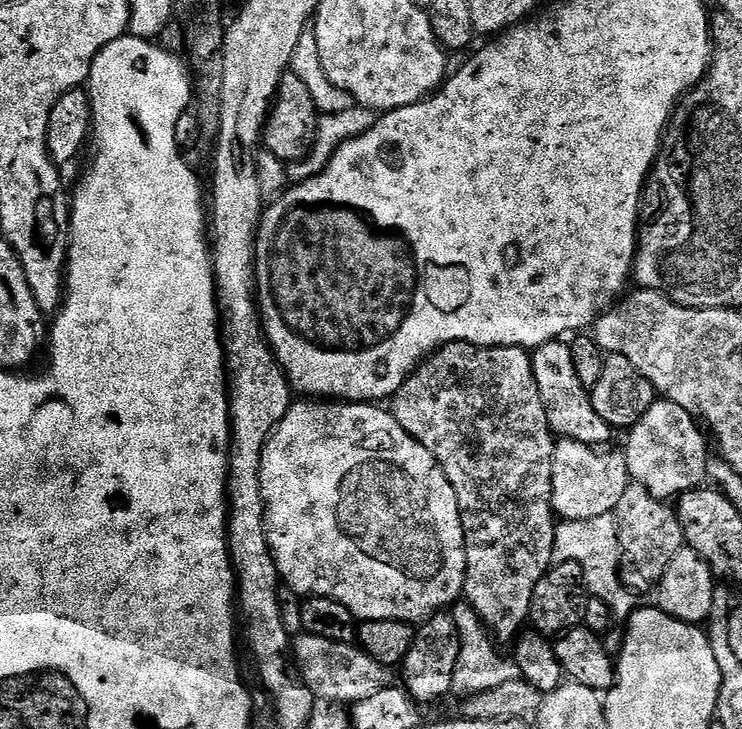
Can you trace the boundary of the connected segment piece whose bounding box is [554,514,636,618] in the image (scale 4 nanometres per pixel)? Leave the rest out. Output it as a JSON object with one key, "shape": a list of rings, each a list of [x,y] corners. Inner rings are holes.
{"shape":[[[614,514],[599,515],[586,520],[561,521],[556,528],[555,561],[560,564],[576,562],[582,568],[591,597],[600,599],[610,609],[611,615],[631,617],[636,602],[633,593],[623,585],[620,566],[623,552],[617,534],[617,522]]]}

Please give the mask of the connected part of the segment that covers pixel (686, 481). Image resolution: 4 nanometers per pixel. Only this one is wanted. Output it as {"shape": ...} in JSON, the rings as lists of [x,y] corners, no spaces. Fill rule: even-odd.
{"shape":[[[657,398],[639,422],[627,429],[626,436],[628,445],[623,445],[622,451],[628,463],[629,477],[646,486],[646,490],[659,500],[671,501],[705,483],[710,459],[708,444],[704,441],[706,432],[689,412],[682,410],[682,406]]]}

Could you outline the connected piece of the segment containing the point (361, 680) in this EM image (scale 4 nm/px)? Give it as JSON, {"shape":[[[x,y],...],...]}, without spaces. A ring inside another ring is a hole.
{"shape":[[[307,634],[297,635],[294,640],[294,659],[300,677],[317,700],[336,700],[351,706],[378,694],[383,688],[393,687],[393,669],[389,665],[370,658],[363,648],[355,643],[339,644],[330,638],[318,638]]]}

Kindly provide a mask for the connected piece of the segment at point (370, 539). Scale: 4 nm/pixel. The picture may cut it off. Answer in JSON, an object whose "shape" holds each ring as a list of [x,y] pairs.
{"shape":[[[304,402],[293,403],[282,418],[282,422],[272,431],[272,437],[262,454],[262,502],[268,545],[274,554],[278,574],[285,585],[288,584],[300,598],[321,596],[334,602],[342,602],[346,610],[355,614],[357,621],[401,620],[413,626],[428,621],[432,616],[451,609],[456,599],[464,596],[464,586],[468,582],[468,548],[464,544],[464,527],[460,517],[458,498],[454,486],[440,469],[436,457],[426,450],[402,426],[391,411],[382,409],[372,402]]]}

